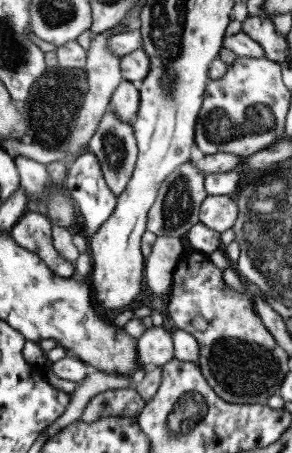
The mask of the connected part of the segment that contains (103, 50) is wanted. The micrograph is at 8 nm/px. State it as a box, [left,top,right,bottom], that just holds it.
[67,30,123,157]

